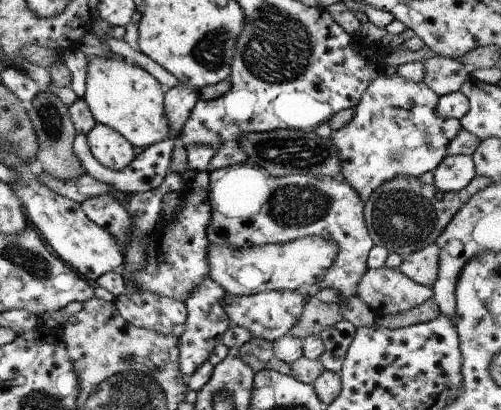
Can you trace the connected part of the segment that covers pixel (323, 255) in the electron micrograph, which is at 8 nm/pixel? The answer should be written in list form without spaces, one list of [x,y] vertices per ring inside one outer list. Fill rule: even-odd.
[[[307,235],[283,244],[269,243],[246,249],[235,249],[231,245],[208,244],[208,276],[220,284],[226,293],[235,297],[254,295],[263,291],[297,291],[308,299],[321,289],[317,284],[335,262],[338,246],[328,238]]]

